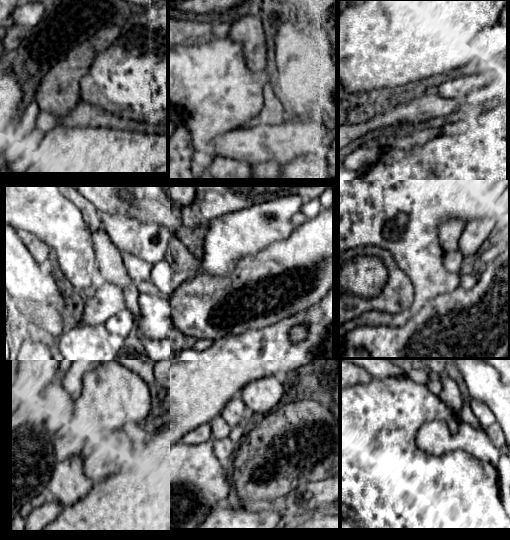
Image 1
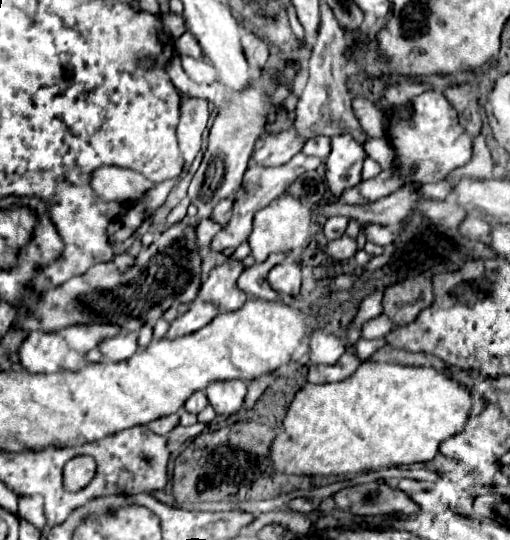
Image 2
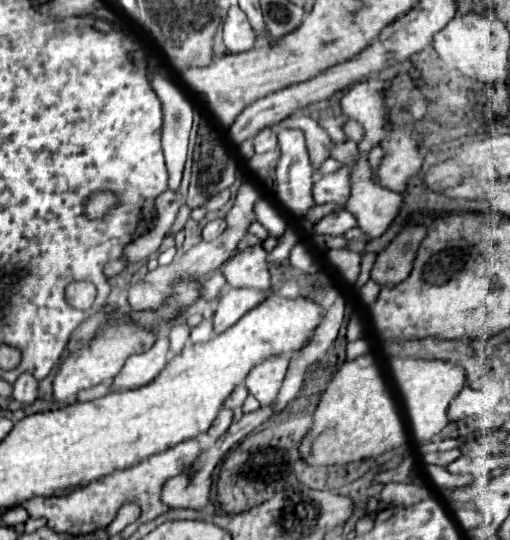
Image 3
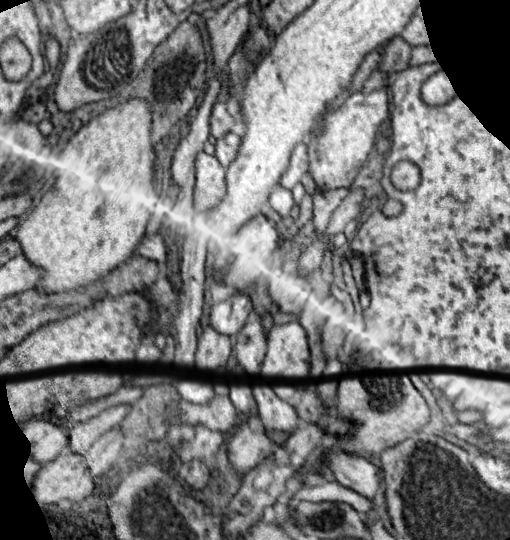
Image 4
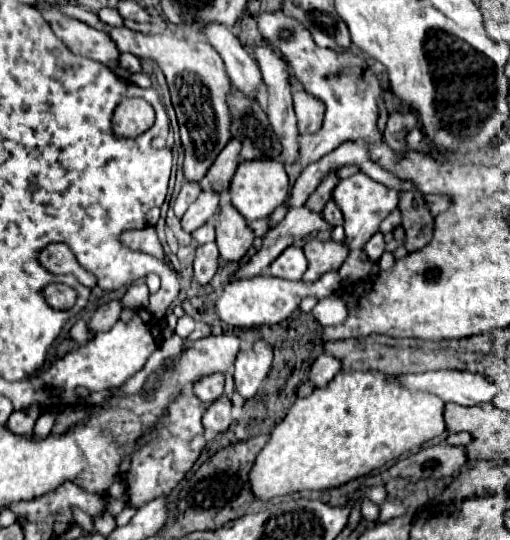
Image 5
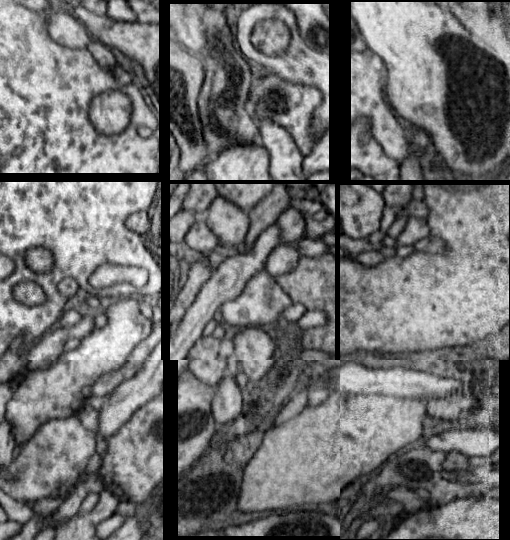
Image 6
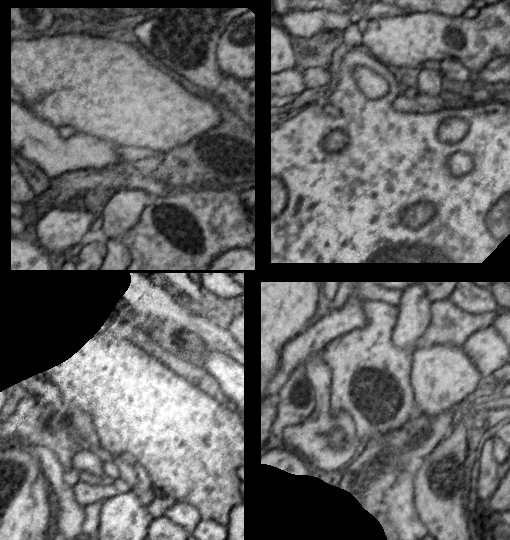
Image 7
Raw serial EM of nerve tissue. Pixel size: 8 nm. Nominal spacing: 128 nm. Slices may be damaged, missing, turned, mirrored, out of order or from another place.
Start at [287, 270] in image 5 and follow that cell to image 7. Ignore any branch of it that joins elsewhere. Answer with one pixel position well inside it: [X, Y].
[210, 533]

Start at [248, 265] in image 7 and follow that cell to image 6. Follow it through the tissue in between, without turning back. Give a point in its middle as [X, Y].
[230, 279]

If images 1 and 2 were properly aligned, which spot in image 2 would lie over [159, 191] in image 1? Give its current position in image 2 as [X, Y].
[384, 31]

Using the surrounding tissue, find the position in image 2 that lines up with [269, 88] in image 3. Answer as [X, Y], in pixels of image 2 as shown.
[330, 87]

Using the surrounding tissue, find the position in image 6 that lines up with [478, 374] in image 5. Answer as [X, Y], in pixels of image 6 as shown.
[467, 372]

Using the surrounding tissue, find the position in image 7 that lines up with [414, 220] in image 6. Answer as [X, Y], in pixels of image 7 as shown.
[88, 473]

